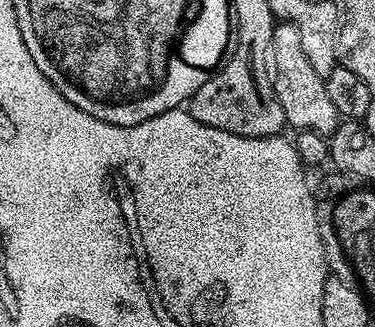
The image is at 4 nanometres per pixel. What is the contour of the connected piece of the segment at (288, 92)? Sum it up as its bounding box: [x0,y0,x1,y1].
[269,21,339,135]

